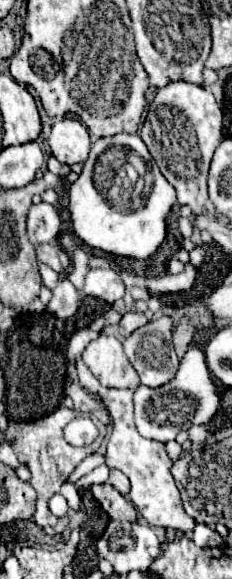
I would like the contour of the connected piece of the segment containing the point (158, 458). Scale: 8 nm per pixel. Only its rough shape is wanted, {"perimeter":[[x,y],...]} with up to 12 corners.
{"perimeter":[[77,360],[85,390],[113,418],[105,460],[131,480],[151,526],[194,528],[165,446],[139,436],[131,390],[101,386]]}

